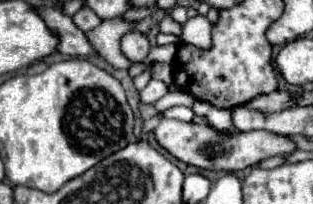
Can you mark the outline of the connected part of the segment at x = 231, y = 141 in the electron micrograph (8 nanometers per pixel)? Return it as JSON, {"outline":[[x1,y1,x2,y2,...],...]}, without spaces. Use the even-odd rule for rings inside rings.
{"outline":[[162,118,162,122,154,130,154,134,156,134,158,144,162,148,166,148,172,156,176,156,180,162,196,166,196,168,228,172,228,174,234,174,248,166,254,166,260,160,270,158,270,156,290,156,296,152,296,142,290,136,282,136,282,134,274,134,274,132,266,132,266,130,220,134,218,130,214,130,208,124,194,124,194,122]]}

